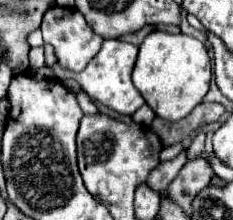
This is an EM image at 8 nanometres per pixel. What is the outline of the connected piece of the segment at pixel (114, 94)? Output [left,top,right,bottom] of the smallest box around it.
[51,39,145,115]

